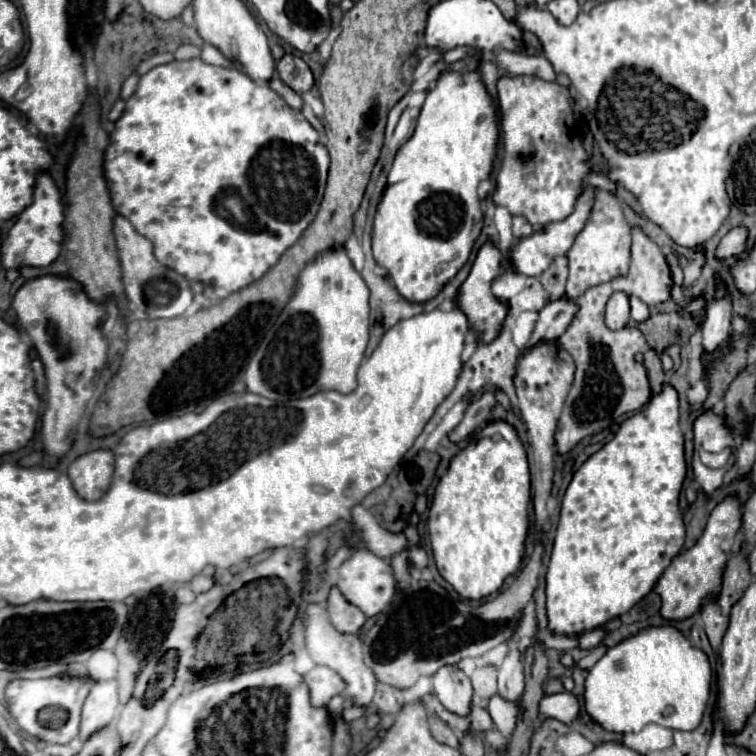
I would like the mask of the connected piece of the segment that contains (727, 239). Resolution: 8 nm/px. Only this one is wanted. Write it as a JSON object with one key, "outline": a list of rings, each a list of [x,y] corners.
{"outline":[[[742,226],[730,230],[730,232],[722,238],[722,242],[720,242],[718,250],[716,250],[716,256],[718,256],[718,258],[730,258],[730,256],[740,256],[740,254],[744,254],[744,252],[746,252],[746,236],[748,236],[748,232],[746,232],[746,228],[742,228]]]}

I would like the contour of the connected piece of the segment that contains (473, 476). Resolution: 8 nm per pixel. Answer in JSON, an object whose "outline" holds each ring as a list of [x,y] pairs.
{"outline":[[[492,422],[450,462],[448,472],[440,478],[432,505],[428,510],[428,532],[434,561],[440,576],[464,598],[480,600],[500,590],[504,580],[518,572],[526,552],[526,538],[530,530],[530,472],[526,450],[516,430],[506,422]]]}

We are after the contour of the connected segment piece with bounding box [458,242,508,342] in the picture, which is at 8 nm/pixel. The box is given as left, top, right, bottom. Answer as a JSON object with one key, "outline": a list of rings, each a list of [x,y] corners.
{"outline":[[[486,242],[486,244],[480,248],[478,256],[476,256],[476,262],[474,262],[474,266],[472,266],[472,270],[470,270],[470,276],[466,278],[466,282],[464,282],[462,288],[460,288],[458,306],[460,306],[462,312],[468,316],[470,324],[472,324],[472,330],[478,334],[478,340],[480,340],[480,342],[490,342],[490,340],[494,340],[494,338],[498,336],[500,326],[502,326],[502,322],[504,322],[504,318],[506,318],[506,312],[508,312],[508,310],[506,310],[506,304],[498,302],[498,300],[494,298],[494,294],[490,292],[490,284],[492,284],[492,280],[498,276],[498,272],[502,270],[500,262],[502,262],[504,258],[506,258],[506,254],[502,254],[492,242]]]}

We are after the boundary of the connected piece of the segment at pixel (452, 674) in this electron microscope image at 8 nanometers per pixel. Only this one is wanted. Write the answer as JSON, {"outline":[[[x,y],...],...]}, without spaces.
{"outline":[[[442,666],[434,676],[434,694],[436,698],[458,716],[470,714],[472,702],[472,684],[468,676],[458,666]]]}

